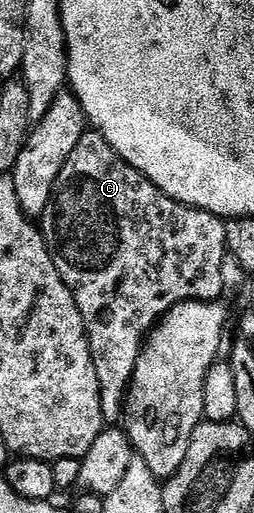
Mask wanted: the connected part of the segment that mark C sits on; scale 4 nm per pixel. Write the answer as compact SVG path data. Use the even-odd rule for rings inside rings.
M86 133L79 141L79 145L75 145L71 157L67 157L67 161L63 165L63 173L59 173L59 177L55 181L51 201L47 205L44 215L40 216L39 230L45 236L45 244L49 246L49 252L53 254L55 269L59 269L63 281L71 289L79 313L85 322L85 331L89 335L89 348L93 354L95 373L99 377L99 385L101 386L101 408L106 424L117 425L122 422L129 383L133 379L133 370L141 352L141 344L145 342L149 332L156 327L157 322L172 307L180 303L207 303L222 298L221 290L225 287L225 275L221 270L225 267L225 259L227 260L225 225L226 220L219 215L212 215L210 211L201 211L198 207L186 207L184 203L176 203L174 199L164 195L148 177L135 170L130 163L125 163L120 159L113 146L101 135Z

